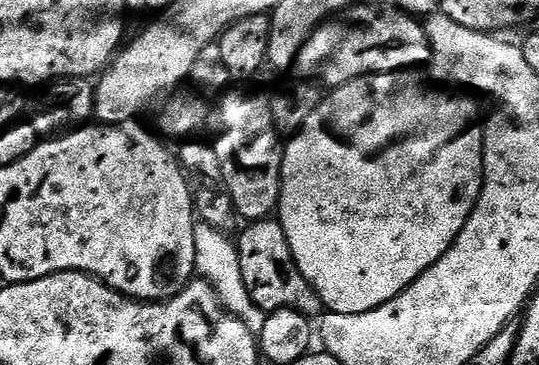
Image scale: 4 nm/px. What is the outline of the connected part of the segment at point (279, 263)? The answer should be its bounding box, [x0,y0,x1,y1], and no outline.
[237,218,324,317]

